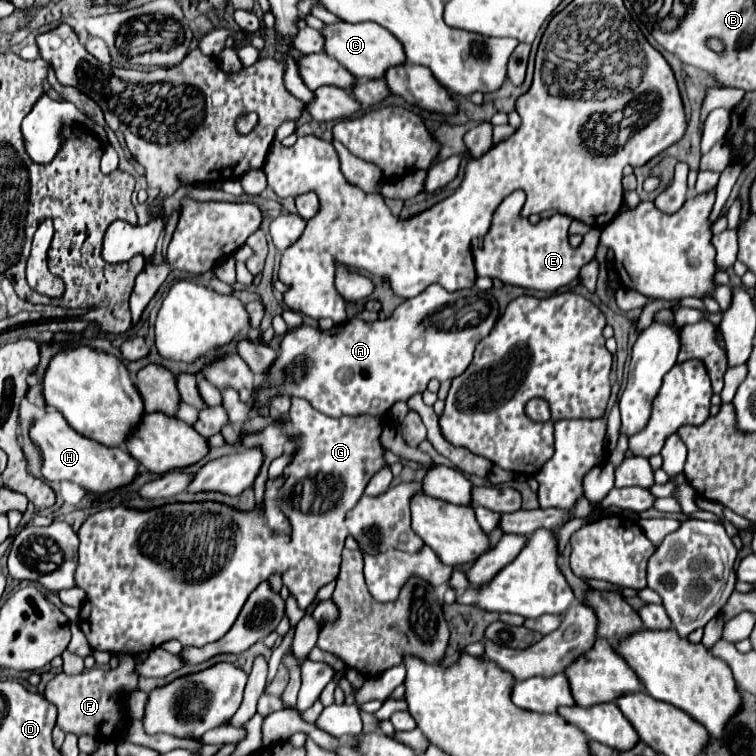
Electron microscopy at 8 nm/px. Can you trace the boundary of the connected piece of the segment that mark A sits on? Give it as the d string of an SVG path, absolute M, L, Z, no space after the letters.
M431 284L419 296L397 306L387 320L367 322L361 318L351 318L349 322L333 326L331 330L299 326L285 334L277 362L271 366L271 372L267 376L267 384L259 392L255 392L253 404L269 404L273 396L283 394L305 398L315 410L335 418L361 414L383 416L395 402L407 402L417 392L423 394L431 378L453 380L463 370L467 370L473 360L477 342L493 330L499 316L499 302L491 292L481 292L477 288L447 292L439 284Z

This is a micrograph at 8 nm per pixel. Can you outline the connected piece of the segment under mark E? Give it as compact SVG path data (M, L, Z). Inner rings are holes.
M516 190L497 208L493 216L491 234L485 236L483 246L473 250L477 276L499 278L503 284L521 286L539 292L557 292L567 286L573 278L579 276L579 270L595 258L599 246L599 230L593 228L583 236L583 242L573 248L569 244L569 226L571 218L553 214L541 218L537 224L531 224L527 218L521 218L520 212L526 201L522 190Z

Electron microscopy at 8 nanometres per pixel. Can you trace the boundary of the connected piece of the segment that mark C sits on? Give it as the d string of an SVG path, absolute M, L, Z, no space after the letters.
M363 22L363 24L329 24L323 28L325 36L325 52L335 58L341 66L345 66L357 80L379 80L385 78L387 70L393 66L403 66L407 62L403 44L391 36L391 32L383 30L375 22Z

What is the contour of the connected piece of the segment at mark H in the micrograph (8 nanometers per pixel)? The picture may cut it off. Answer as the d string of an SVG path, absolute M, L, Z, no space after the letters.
M47 406L47 412L43 418L35 420L31 428L31 440L39 446L43 454L41 472L43 472L43 478L49 482L69 480L83 486L87 492L105 494L131 484L139 474L139 462L129 452L121 448L107 448L91 438L81 436L67 424L63 414L59 414L51 406Z

